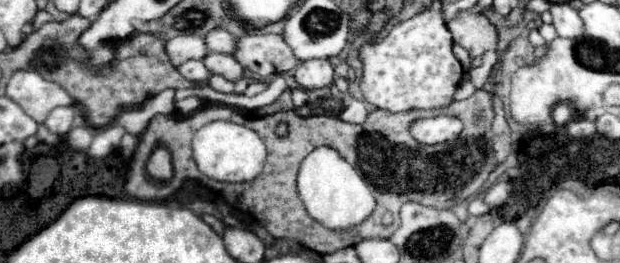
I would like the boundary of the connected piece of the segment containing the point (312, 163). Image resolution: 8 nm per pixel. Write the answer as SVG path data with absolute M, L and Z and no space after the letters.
M330 147L314 149L300 163L298 193L306 205L308 215L330 229L346 229L358 225L374 211L374 187L364 175L360 177L356 169L338 155L338 151Z

